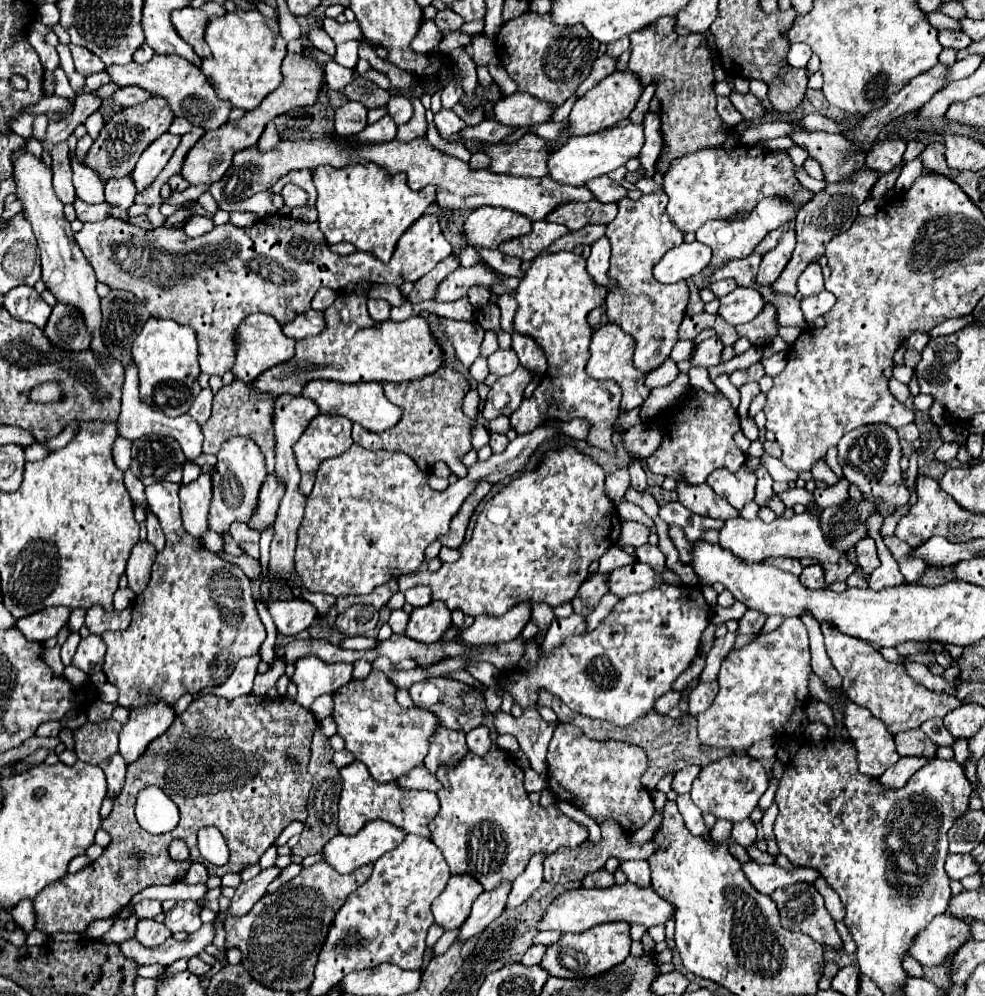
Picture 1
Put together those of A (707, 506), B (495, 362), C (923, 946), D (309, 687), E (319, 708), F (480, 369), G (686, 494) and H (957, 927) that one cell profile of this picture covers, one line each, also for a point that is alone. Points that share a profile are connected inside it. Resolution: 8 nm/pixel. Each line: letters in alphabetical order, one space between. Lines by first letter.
A G
B
C H
D
E
F

